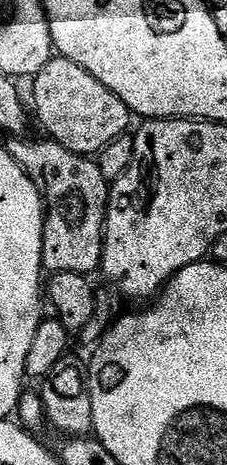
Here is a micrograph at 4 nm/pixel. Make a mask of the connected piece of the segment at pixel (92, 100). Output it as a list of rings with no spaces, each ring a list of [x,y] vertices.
[[[52,58],[34,76],[33,84],[35,84],[34,119],[35,116],[39,119],[40,126],[47,131],[44,133],[50,139],[56,140],[61,146],[65,146],[65,150],[73,150],[78,156],[94,157],[104,148],[108,148],[119,136],[128,135],[129,129],[132,127],[133,113],[125,106],[125,102],[121,102],[121,98],[117,98],[117,94],[113,94],[105,86],[101,86],[101,82],[97,82],[97,78],[93,78],[93,74],[89,74],[71,60]]]

